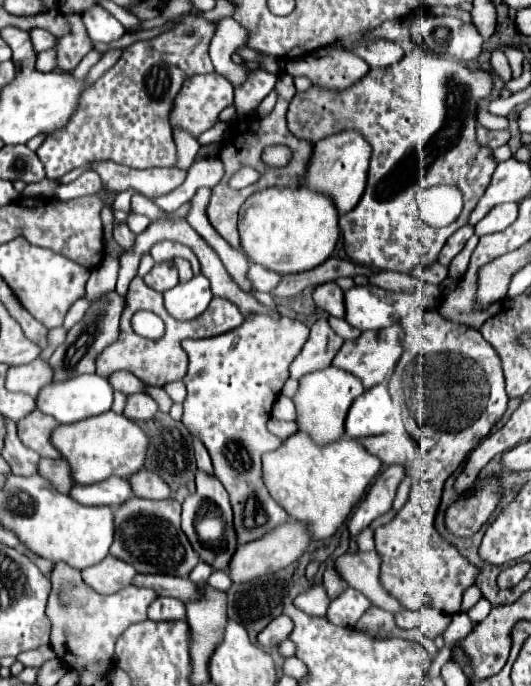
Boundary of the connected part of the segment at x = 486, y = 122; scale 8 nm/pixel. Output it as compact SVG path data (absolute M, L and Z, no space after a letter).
M485 106L479 108L479 124L489 128L489 130L507 130L509 128L509 120L501 118L501 116L493 116L485 110Z

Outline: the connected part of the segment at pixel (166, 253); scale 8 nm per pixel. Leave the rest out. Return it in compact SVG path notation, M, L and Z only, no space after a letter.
M169 240L157 242L157 244L153 244L153 248L151 248L151 256L153 256L155 262L165 260L165 258L185 258L185 260L191 262L193 272L195 272L195 274L201 274L201 268L199 268L199 260L197 260L197 256L195 256L193 250L187 248L185 244L177 244L177 242L169 242Z

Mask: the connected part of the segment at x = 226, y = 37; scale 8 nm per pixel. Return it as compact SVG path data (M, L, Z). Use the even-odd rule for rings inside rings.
M225 18L225 20L217 22L217 32L211 40L209 54L211 54L211 60L215 64L215 70L221 76L225 76L235 88L247 80L251 70L243 68L243 64L233 64L231 54L237 48L247 46L247 40L249 40L249 32L237 20Z

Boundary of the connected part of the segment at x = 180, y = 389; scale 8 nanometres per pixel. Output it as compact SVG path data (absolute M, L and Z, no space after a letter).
M178 380L178 381L166 384L164 386L164 389L169 395L169 397L173 400L173 402L175 403L184 402L187 395L187 390L182 380Z

